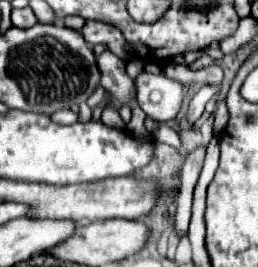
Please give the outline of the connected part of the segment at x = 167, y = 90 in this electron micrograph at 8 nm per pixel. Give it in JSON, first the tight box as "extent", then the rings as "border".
{"extent":[135,73,183,121],"border":[[[139,73],[135,77],[137,85],[137,101],[139,107],[155,121],[169,121],[181,109],[183,99],[183,85],[167,79],[165,75],[153,73]]]}

